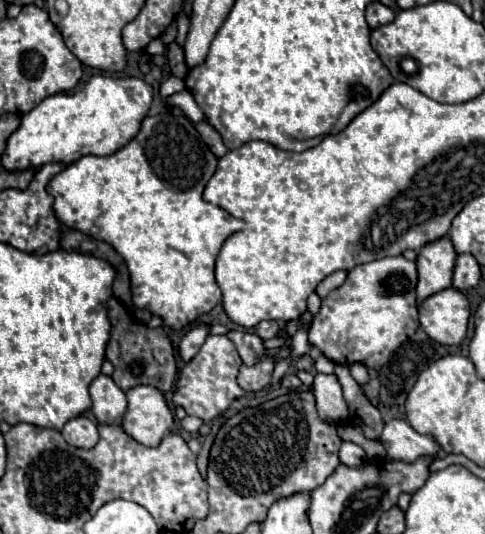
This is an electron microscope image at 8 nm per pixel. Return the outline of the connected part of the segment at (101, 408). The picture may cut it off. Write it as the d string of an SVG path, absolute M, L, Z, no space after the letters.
M98 375L90 385L92 397L92 413L102 425L120 425L124 411L128 409L128 401L124 391L116 387L116 383L106 377Z

